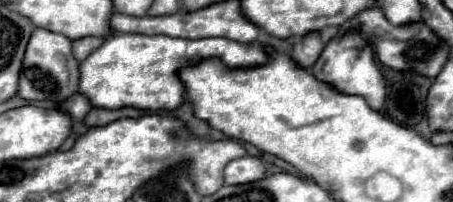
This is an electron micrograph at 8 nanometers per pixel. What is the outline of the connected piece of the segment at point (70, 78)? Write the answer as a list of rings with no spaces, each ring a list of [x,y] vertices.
[[[36,29],[24,55],[18,95],[26,101],[52,101],[60,105],[68,97],[78,93],[78,81],[80,81],[80,63],[72,55],[72,41],[48,29]]]

